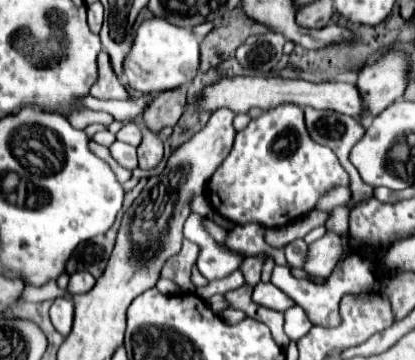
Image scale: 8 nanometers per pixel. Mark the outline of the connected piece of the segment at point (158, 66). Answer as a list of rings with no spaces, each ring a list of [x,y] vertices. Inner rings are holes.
[[[147,18],[135,32],[133,48],[125,60],[125,78],[141,94],[155,94],[189,84],[199,70],[199,40],[189,28],[177,28],[165,18]]]

